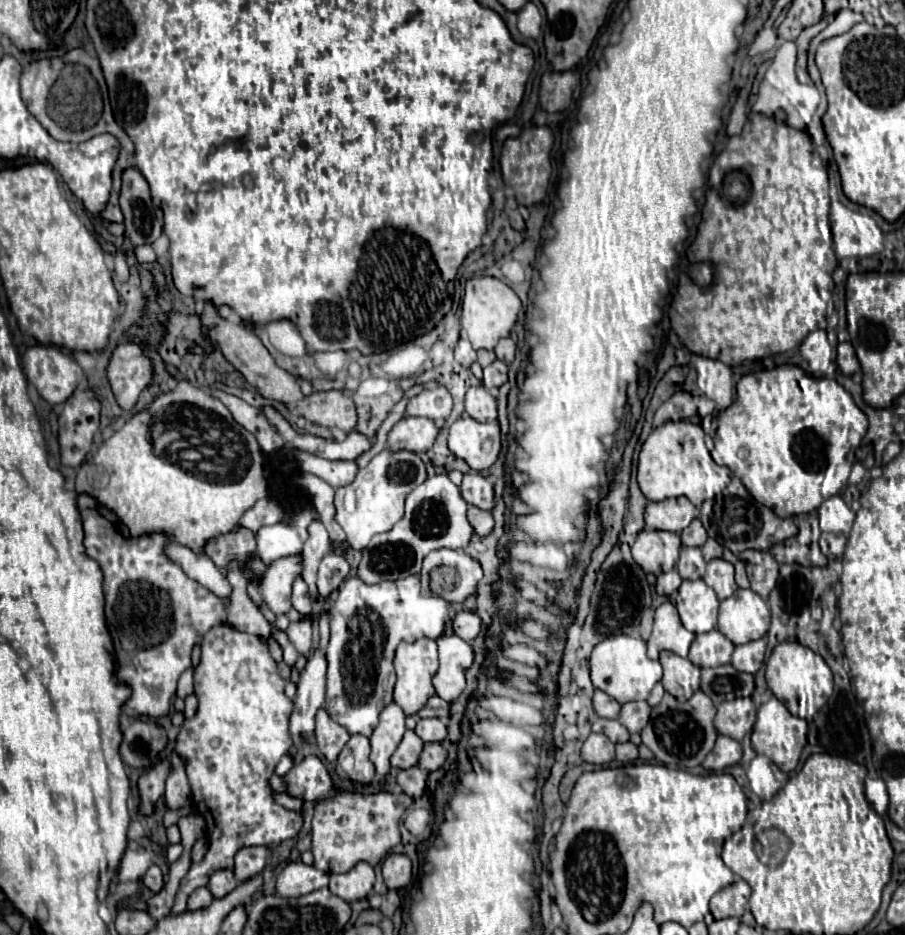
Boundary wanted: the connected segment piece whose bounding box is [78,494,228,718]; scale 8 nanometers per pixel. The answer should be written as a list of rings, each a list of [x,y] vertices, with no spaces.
[[[80,494],[78,508],[84,522],[86,554],[92,556],[102,566],[102,572],[104,572],[106,622],[116,648],[116,662],[118,662],[116,674],[118,674],[118,680],[130,684],[132,688],[132,696],[122,710],[130,718],[136,718],[140,714],[146,714],[152,718],[166,716],[170,712],[172,696],[176,694],[176,682],[180,674],[190,668],[192,648],[202,642],[202,636],[210,628],[226,622],[226,616],[228,616],[226,600],[222,600],[220,596],[216,596],[214,592],[198,584],[196,580],[188,578],[176,562],[166,558],[164,548],[166,548],[168,536],[164,532],[146,534],[134,542],[126,530],[124,532],[116,530],[116,526],[108,518],[108,512],[102,510],[102,506],[92,496]]]

